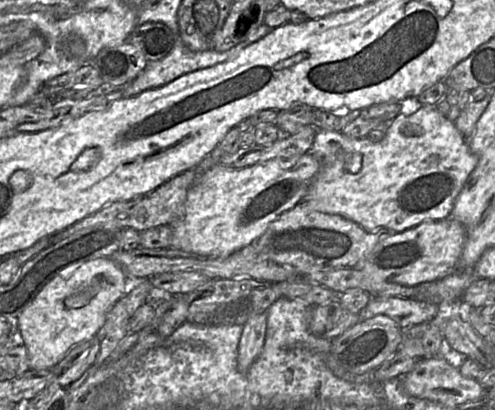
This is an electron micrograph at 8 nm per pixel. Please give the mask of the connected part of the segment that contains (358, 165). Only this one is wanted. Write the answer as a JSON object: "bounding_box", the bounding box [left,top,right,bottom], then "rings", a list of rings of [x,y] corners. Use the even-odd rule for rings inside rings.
{"bounding_box":[305,106,478,232],"rings":[[[422,106],[410,115],[399,113],[380,141],[318,130],[309,153],[320,162],[320,170],[305,201],[315,210],[340,215],[371,231],[402,232],[422,222],[449,218],[458,195],[478,164],[468,140],[435,106]]]}

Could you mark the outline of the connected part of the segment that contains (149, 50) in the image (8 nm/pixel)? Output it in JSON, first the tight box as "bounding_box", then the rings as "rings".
{"bounding_box":[125,22,174,61],"rings":[[[146,22],[135,27],[125,42],[135,45],[147,61],[164,58],[174,46],[174,35],[162,22]]]}

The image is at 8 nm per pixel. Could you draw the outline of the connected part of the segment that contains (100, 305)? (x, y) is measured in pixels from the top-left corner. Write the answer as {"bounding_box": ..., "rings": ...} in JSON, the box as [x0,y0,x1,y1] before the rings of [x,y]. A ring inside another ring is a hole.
{"bounding_box":[17,257,140,370],"rings":[[[97,257],[72,270],[63,270],[49,281],[17,317],[17,327],[27,348],[30,370],[51,370],[74,346],[92,340],[105,324],[109,312],[136,280],[140,279],[129,278],[123,267],[111,257]]]}

